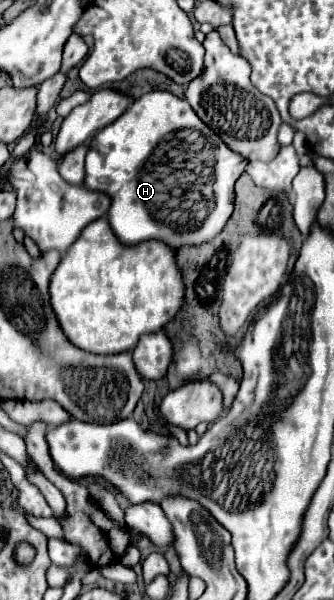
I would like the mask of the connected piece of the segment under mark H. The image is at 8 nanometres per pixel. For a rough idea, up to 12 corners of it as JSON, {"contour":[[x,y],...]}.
{"contour":[[156,90],[92,138],[120,242],[208,242],[246,158]]}

